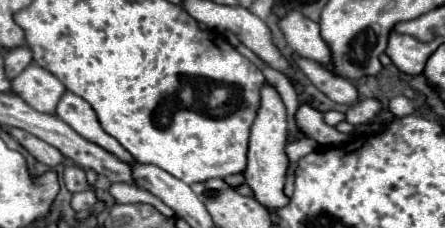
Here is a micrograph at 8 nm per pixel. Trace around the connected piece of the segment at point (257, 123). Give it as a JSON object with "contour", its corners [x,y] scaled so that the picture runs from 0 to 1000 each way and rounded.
{"contour":[[[604,364],[587,373],[587,461],[578,487],[578,513],[564,548],[564,610],[560,610],[560,662],[555,662],[555,732],[546,750],[551,794],[573,846],[573,873],[600,908],[600,925],[618,925],[627,908],[640,908],[649,873],[636,846],[640,811],[640,750],[649,732],[649,697],[640,680],[640,618],[645,618],[645,487],[631,443],[631,417],[622,390]]]}

